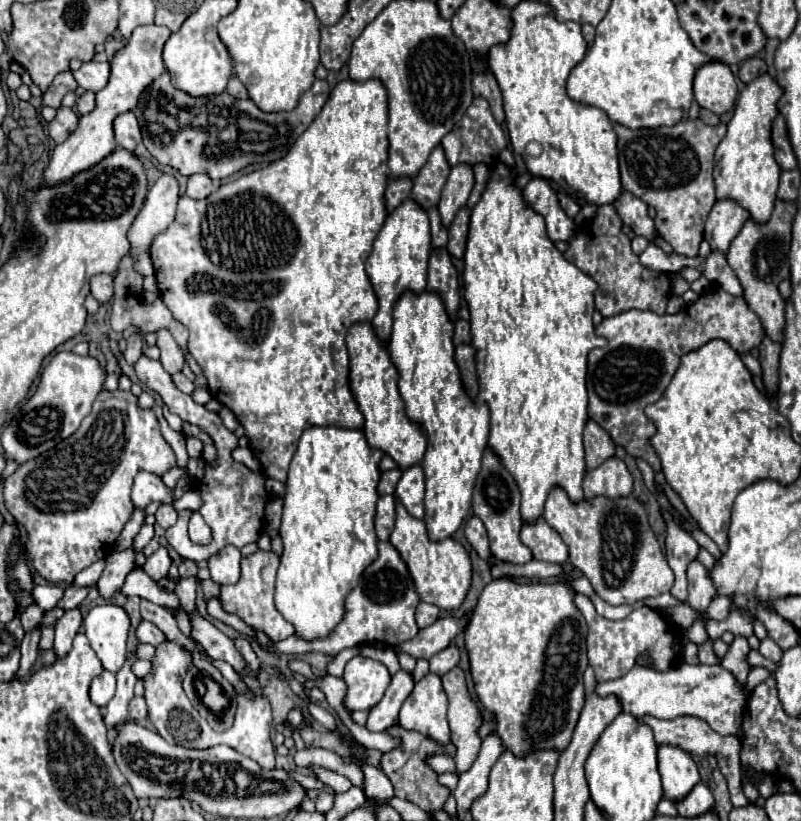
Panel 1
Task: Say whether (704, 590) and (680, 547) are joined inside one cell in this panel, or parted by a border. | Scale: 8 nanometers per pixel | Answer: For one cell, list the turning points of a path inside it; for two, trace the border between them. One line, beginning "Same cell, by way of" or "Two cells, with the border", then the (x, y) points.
Two cells, with the border (686, 603), (688, 598), (688, 580), (686, 577), (686, 571), (688, 565), (694, 559), (696, 559)

